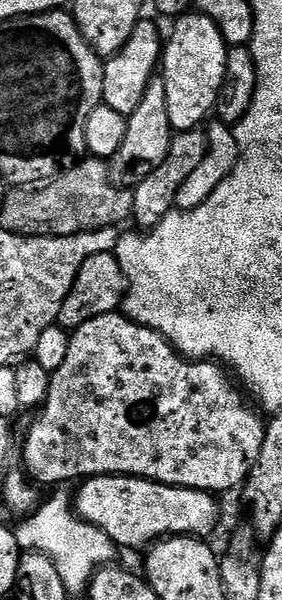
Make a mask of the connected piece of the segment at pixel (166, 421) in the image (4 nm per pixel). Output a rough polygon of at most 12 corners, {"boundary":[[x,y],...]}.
{"boundary":[[115,312],[70,334],[35,483],[222,496],[266,422],[217,361]]}

